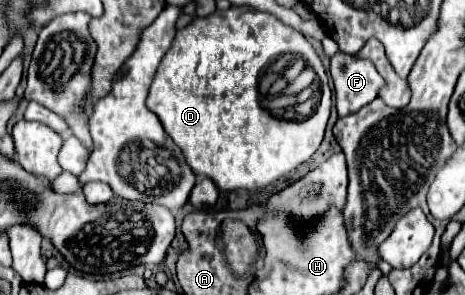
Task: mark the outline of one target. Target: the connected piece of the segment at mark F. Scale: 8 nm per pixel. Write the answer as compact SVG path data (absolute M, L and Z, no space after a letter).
M338 52L332 58L330 74L336 88L338 116L358 112L362 106L370 104L384 86L382 76L370 60L360 60L344 52Z

